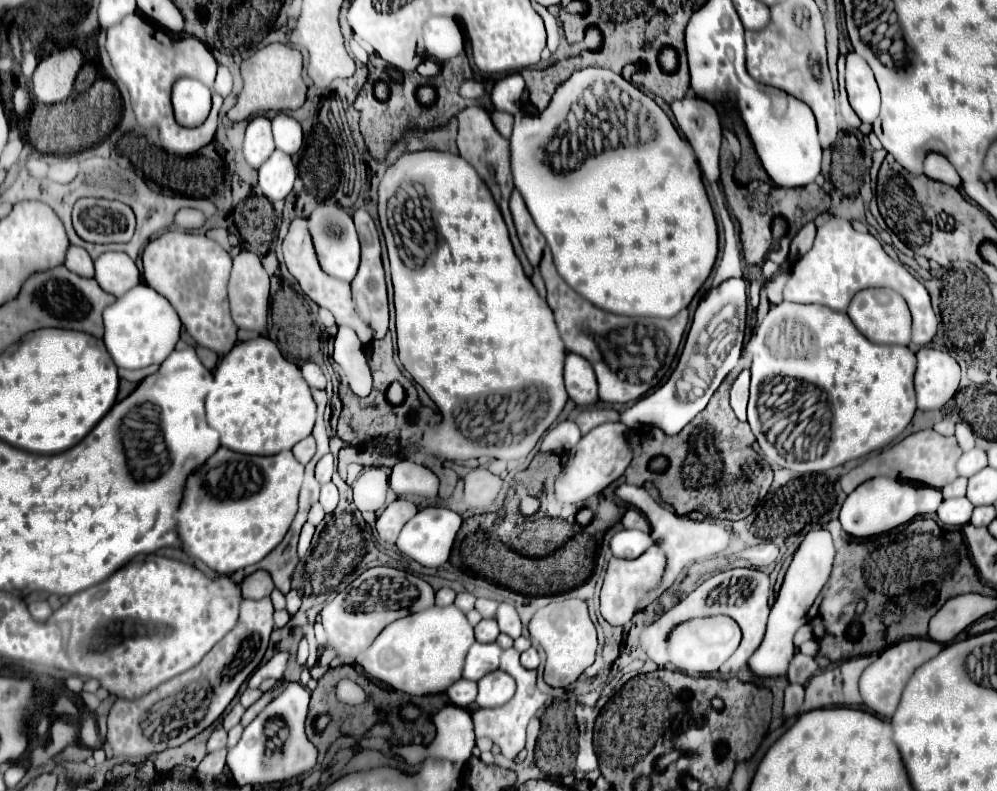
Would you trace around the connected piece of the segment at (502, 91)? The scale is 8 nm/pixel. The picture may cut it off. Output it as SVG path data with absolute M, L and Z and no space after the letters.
M517 72L497 80L497 84L493 86L493 92L491 92L491 100L493 100L495 108L515 114L519 110L519 100L521 100L523 88L525 88L525 82L523 82L521 74L517 74Z

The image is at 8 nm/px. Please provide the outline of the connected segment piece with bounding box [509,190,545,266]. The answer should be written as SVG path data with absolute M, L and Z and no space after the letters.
M517 190L513 192L509 206L511 206L511 214L513 214L513 222L515 222L521 246L523 246L531 266L537 266L541 260L543 248L545 248L545 238L537 230L535 222L531 220L531 214L529 214L529 210L527 210L527 206L525 206L525 202Z

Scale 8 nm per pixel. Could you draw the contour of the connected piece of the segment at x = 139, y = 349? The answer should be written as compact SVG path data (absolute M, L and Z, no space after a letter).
M137 284L127 294L117 298L111 306L103 312L105 322L105 336L103 342L107 352L111 354L117 368L139 370L151 364L163 364L163 360L173 352L179 334L181 334L181 320L167 298L157 294L147 284Z

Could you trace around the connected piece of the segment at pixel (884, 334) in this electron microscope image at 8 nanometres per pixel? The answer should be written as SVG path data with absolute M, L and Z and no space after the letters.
M867 288L855 294L847 308L849 318L857 326L857 330L875 344L894 344L909 348L912 330L912 318L905 300L887 288Z

